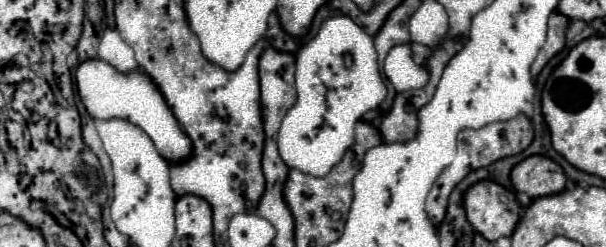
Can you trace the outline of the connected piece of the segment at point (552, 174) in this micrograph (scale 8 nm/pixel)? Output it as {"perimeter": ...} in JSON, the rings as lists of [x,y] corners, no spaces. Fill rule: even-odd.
{"perimeter":[[[532,155],[512,169],[512,185],[516,191],[532,199],[560,193],[566,187],[564,169],[548,157]]]}

